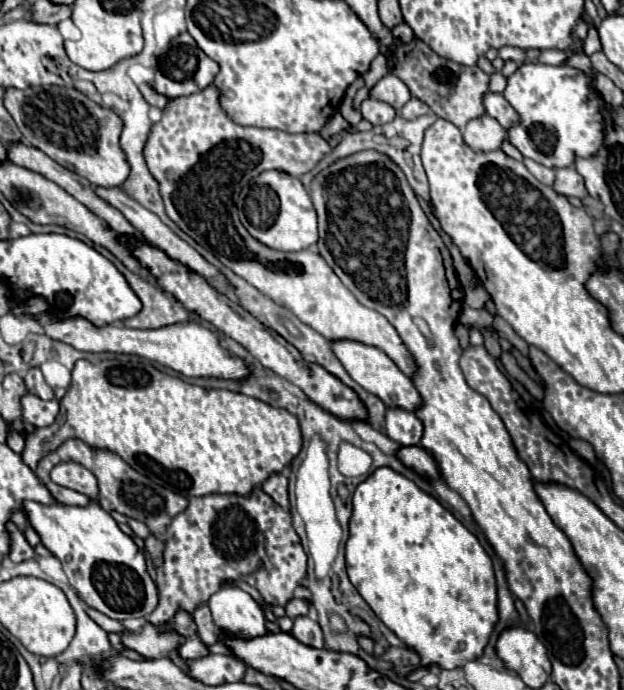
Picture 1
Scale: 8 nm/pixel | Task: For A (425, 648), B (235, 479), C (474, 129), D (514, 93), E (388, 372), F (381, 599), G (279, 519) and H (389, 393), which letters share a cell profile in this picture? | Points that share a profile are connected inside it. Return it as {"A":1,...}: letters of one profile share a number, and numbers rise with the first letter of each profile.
{"A":1,"B":2,"C":3,"D":4,"E":5,"F":1,"G":6,"H":5}

